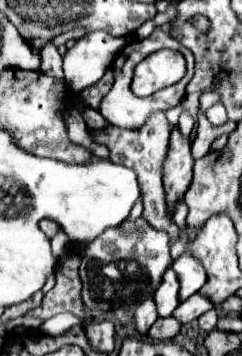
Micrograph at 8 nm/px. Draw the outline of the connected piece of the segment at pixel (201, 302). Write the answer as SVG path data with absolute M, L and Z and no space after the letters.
M197 293L197 295L191 295L189 299L181 301L181 305L173 311L173 317L179 319L181 323L189 323L193 319L199 319L203 313L207 313L213 307L215 305L211 303L211 299L205 299L201 293Z

